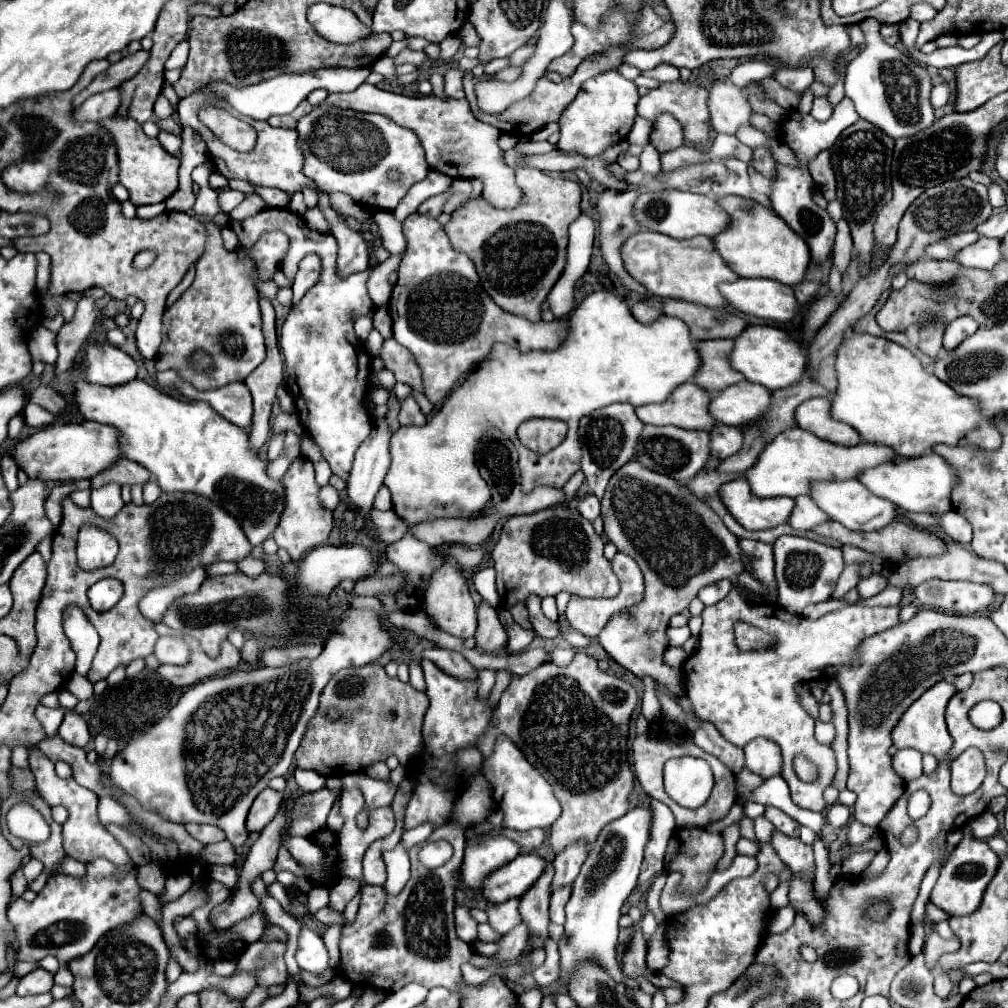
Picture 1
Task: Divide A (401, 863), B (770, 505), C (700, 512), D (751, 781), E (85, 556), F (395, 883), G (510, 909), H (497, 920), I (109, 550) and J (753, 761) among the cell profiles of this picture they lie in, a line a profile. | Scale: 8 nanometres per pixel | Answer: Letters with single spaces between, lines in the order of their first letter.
A F
B
C
D
E I
G H
J

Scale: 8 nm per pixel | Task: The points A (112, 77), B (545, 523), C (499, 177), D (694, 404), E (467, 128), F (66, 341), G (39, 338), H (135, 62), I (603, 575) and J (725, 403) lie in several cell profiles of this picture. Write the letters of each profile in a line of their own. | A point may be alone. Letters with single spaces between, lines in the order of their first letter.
A H
B I
C E
D
F
G
J

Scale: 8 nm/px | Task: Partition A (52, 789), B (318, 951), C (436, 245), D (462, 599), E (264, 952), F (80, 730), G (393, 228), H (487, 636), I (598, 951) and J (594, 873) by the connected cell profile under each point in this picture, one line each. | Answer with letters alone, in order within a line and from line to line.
A
B
C
D
E
F
G
H
I J

